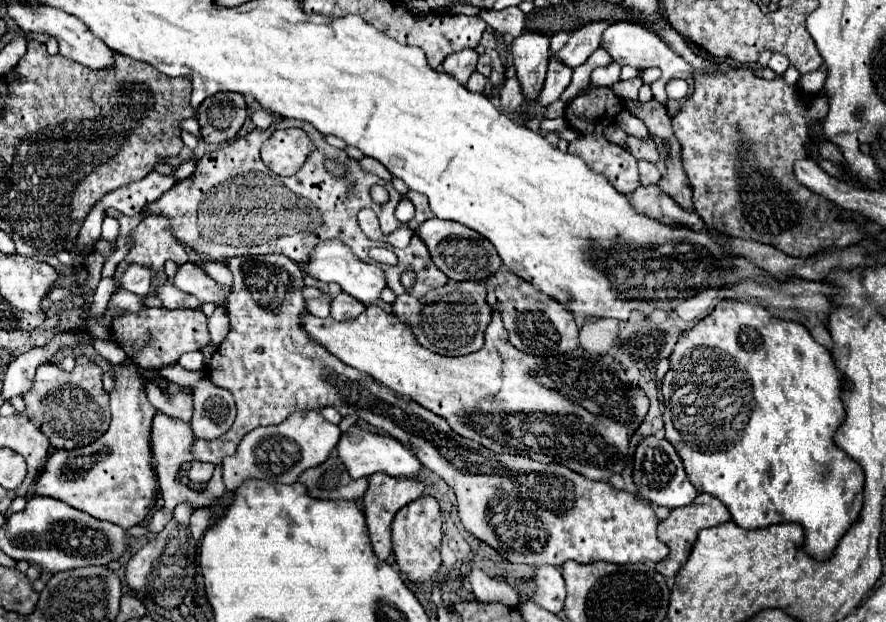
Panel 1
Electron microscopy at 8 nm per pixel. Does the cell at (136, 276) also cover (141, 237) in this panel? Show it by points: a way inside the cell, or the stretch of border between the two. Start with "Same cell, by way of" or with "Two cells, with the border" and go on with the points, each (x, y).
Two cells, with the border (118, 280), (121, 279), (124, 272), (131, 265), (143, 265), (143, 267), (148, 267), (151, 271), (155, 272), (155, 276), (151, 277), (152, 291)

